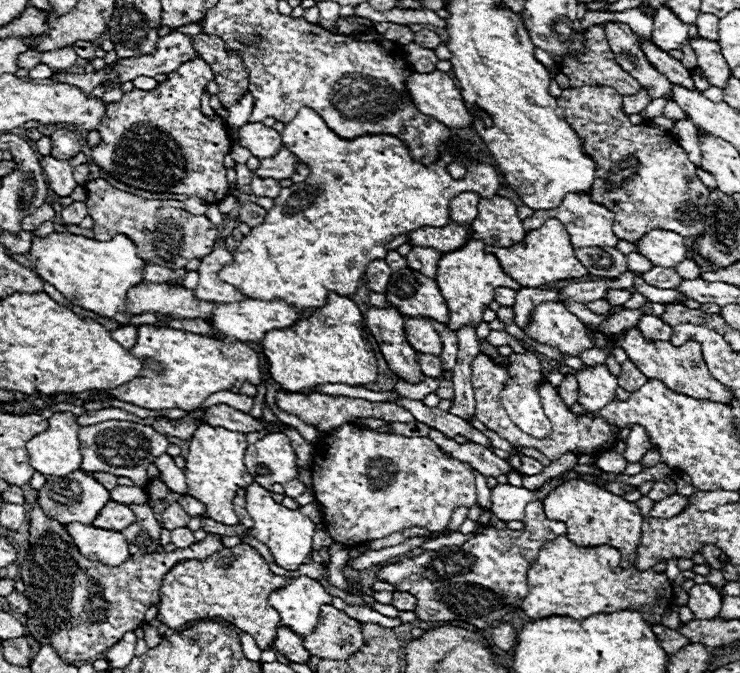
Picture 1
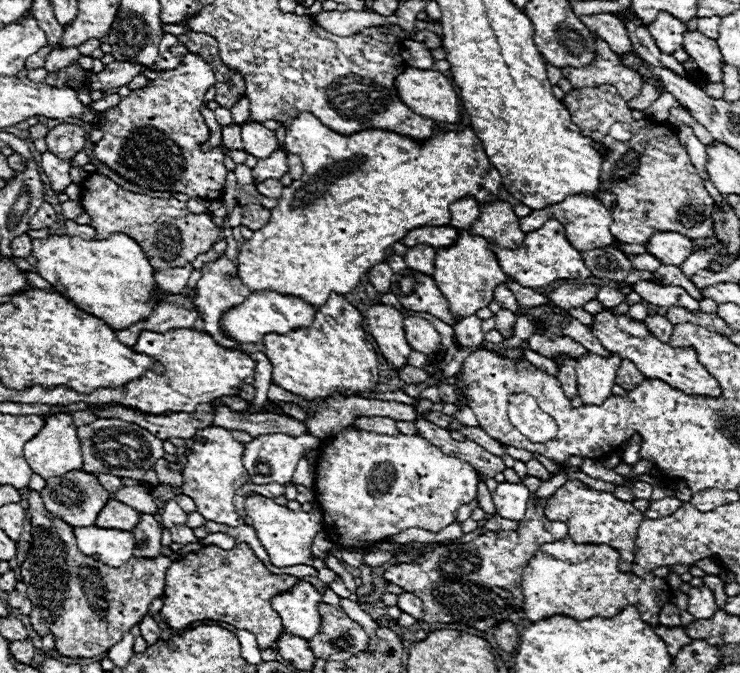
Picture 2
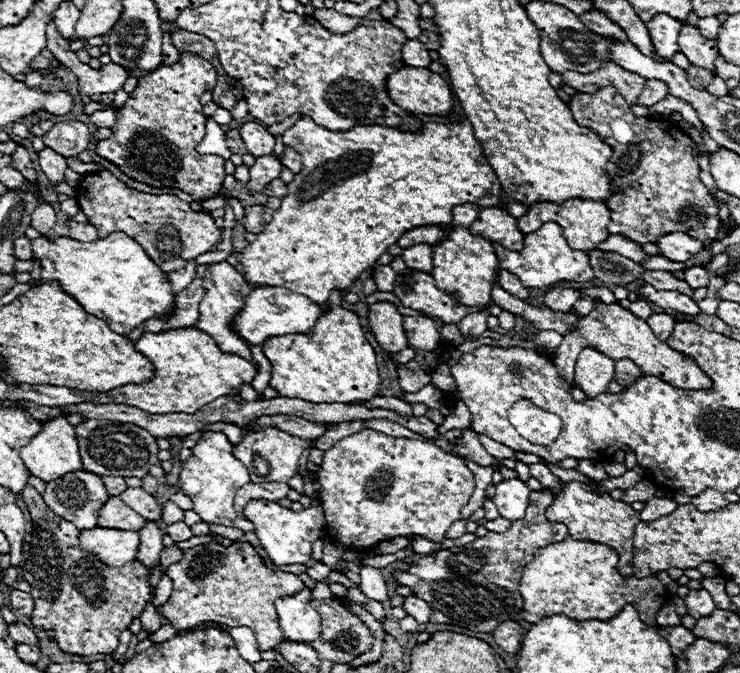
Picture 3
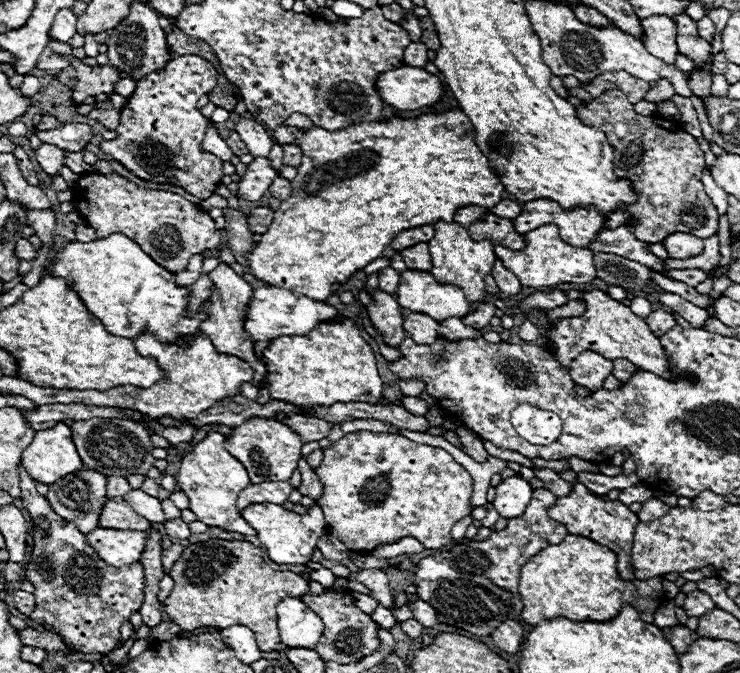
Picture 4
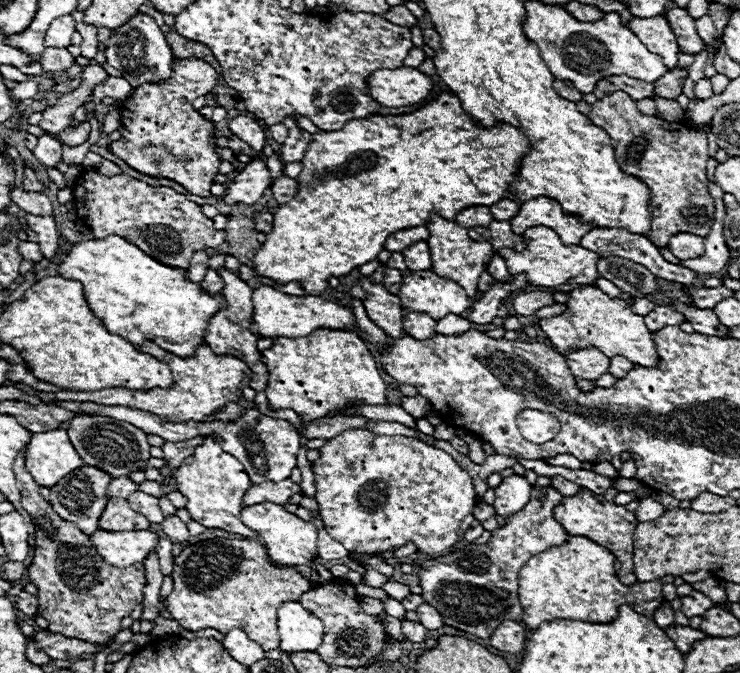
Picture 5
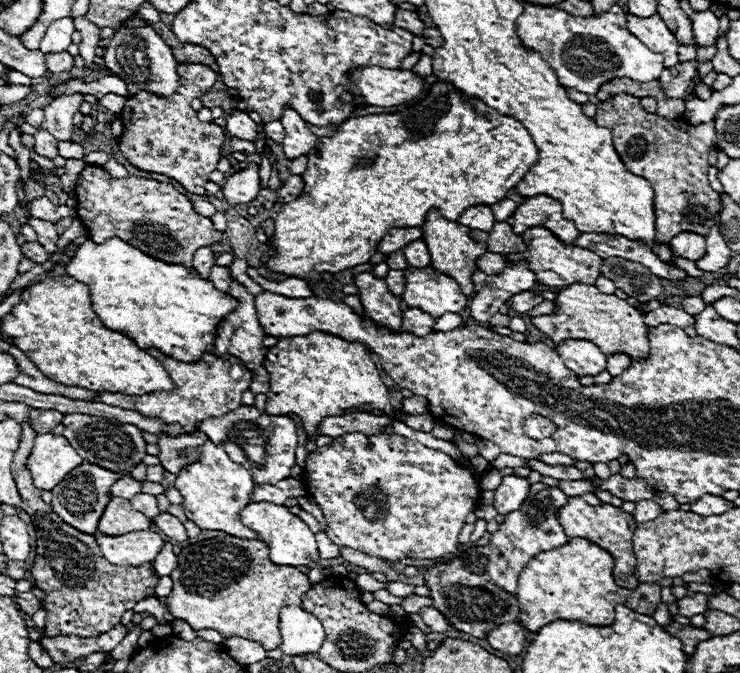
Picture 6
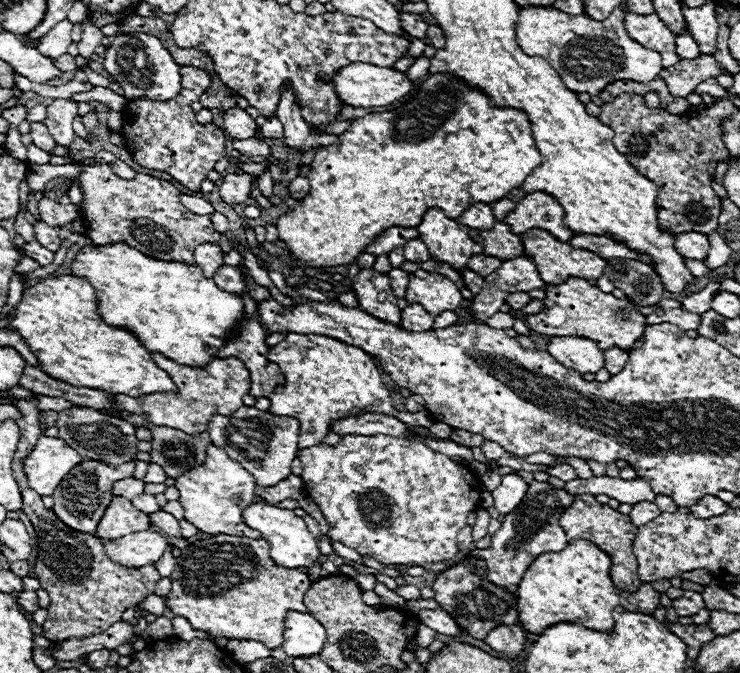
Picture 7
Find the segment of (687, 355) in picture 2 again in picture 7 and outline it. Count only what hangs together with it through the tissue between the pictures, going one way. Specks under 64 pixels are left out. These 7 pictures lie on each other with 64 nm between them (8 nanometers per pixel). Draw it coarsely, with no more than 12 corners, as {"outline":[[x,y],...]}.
{"outline":[[586,280],[548,284],[526,324],[628,350],[646,316]]}

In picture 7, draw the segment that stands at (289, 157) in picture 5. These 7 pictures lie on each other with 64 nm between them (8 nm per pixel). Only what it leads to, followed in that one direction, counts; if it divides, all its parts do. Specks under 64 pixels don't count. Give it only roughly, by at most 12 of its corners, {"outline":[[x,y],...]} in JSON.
{"outline":[[292,86],[280,88],[276,118],[290,150],[326,146],[334,134],[310,134]]}

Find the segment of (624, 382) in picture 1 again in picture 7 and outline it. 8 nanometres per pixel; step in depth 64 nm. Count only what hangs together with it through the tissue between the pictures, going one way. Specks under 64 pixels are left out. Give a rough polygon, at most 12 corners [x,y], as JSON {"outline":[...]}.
{"outline":[[620,348],[604,350],[604,368],[618,374],[628,362]]}

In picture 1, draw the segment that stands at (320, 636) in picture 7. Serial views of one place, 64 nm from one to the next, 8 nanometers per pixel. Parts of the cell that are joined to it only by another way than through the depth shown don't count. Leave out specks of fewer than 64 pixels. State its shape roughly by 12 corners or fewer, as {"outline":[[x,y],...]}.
{"outline":[[300,576],[268,602],[282,626],[308,636],[332,596]]}

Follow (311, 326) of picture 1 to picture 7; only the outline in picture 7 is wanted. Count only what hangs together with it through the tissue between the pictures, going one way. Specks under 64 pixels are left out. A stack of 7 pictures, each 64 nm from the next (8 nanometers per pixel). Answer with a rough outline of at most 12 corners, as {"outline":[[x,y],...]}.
{"outline":[[288,334],[266,358],[286,386],[270,412],[300,420],[300,450],[366,412],[430,428],[392,408],[372,356],[318,334]]}

